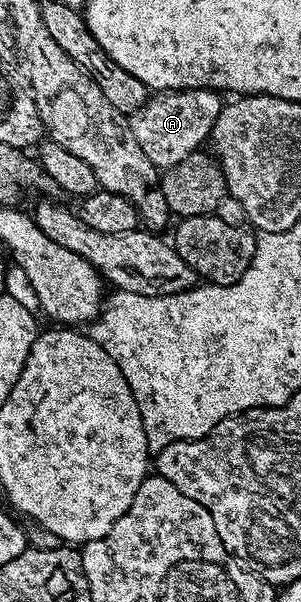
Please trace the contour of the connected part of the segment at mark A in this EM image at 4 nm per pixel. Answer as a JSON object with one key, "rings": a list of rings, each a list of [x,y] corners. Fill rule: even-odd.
{"rings":[[[187,88],[177,92],[161,92],[149,95],[143,108],[136,111],[130,123],[142,146],[142,154],[150,158],[157,170],[178,166],[182,158],[201,151],[212,135],[214,122],[222,107],[222,96],[210,88]]]}

